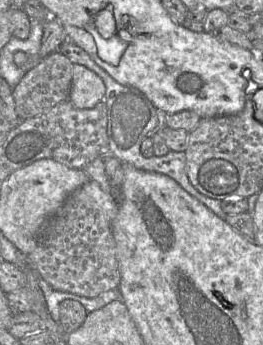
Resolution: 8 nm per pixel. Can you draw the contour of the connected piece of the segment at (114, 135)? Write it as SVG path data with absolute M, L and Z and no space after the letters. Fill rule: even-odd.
M66 40L60 44L57 51L66 56L73 64L82 65L95 72L104 82L106 92L102 102L107 108L107 137L110 154L114 155L124 164L130 164L138 170L154 172L166 175L175 180L183 190L198 200L215 215L225 219L227 214L222 210L221 201L204 196L198 192L190 183L186 171L186 156L184 152L169 151L162 157L144 157L140 146L144 138L151 136L158 129L157 108L148 97L132 86L122 85L112 78L101 68L82 48Z

